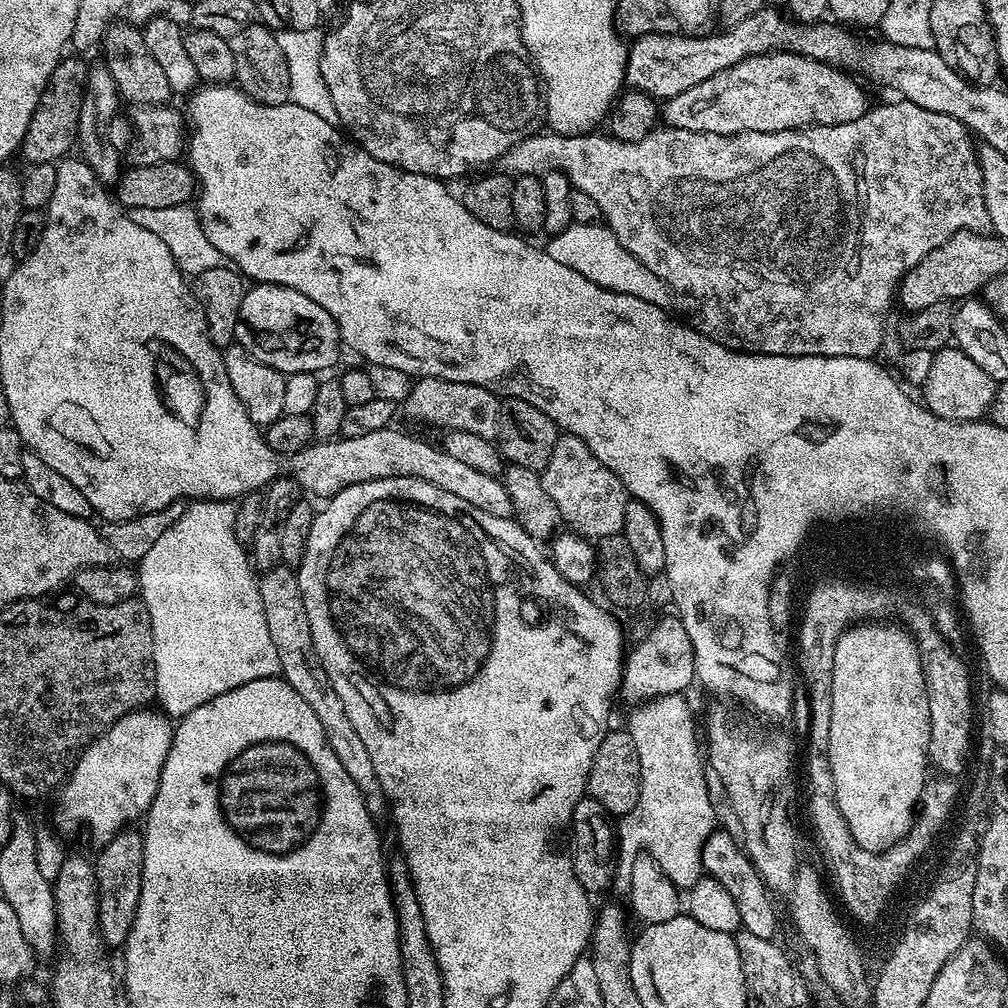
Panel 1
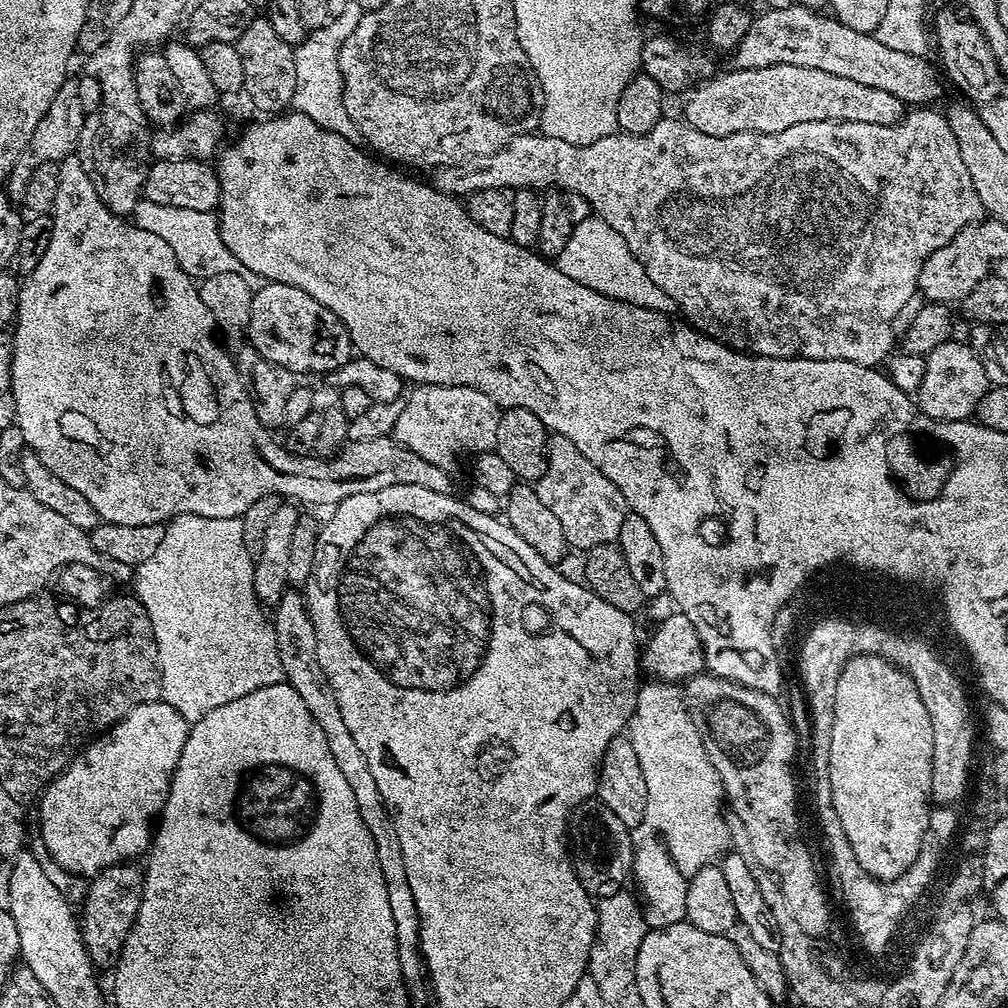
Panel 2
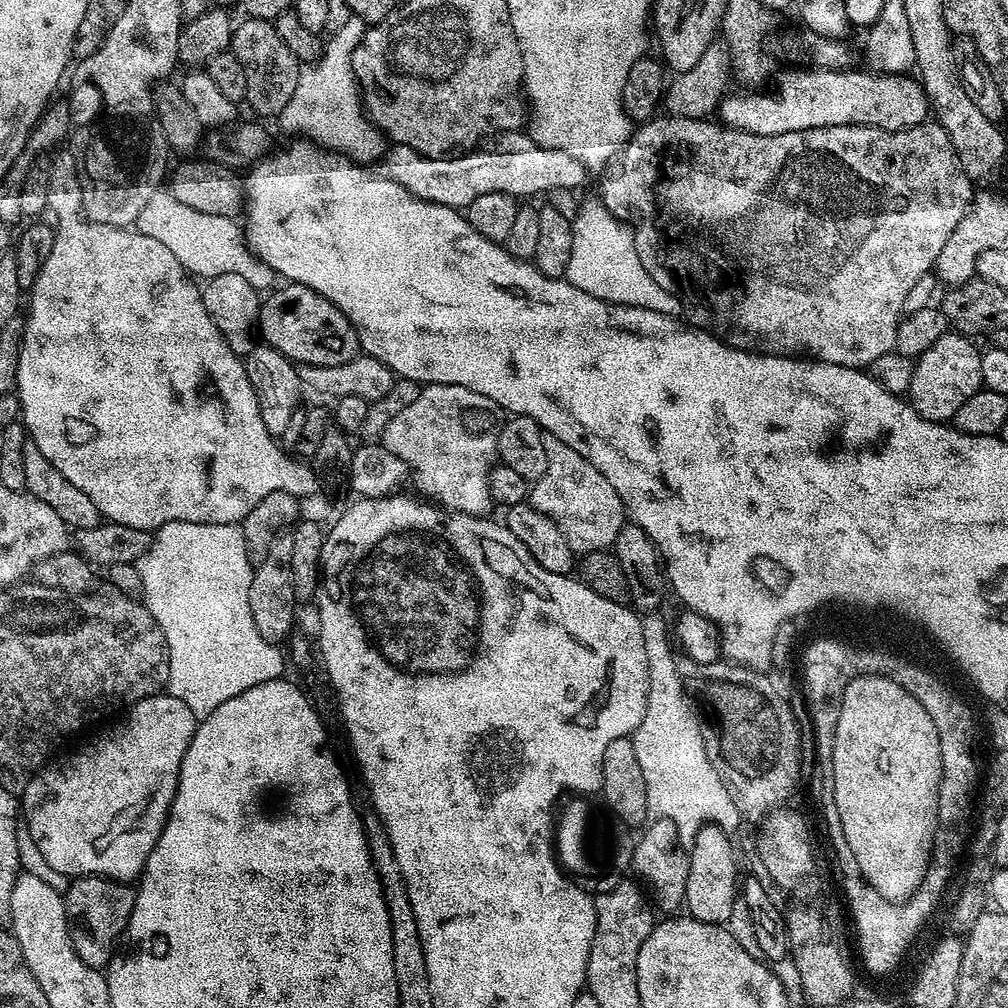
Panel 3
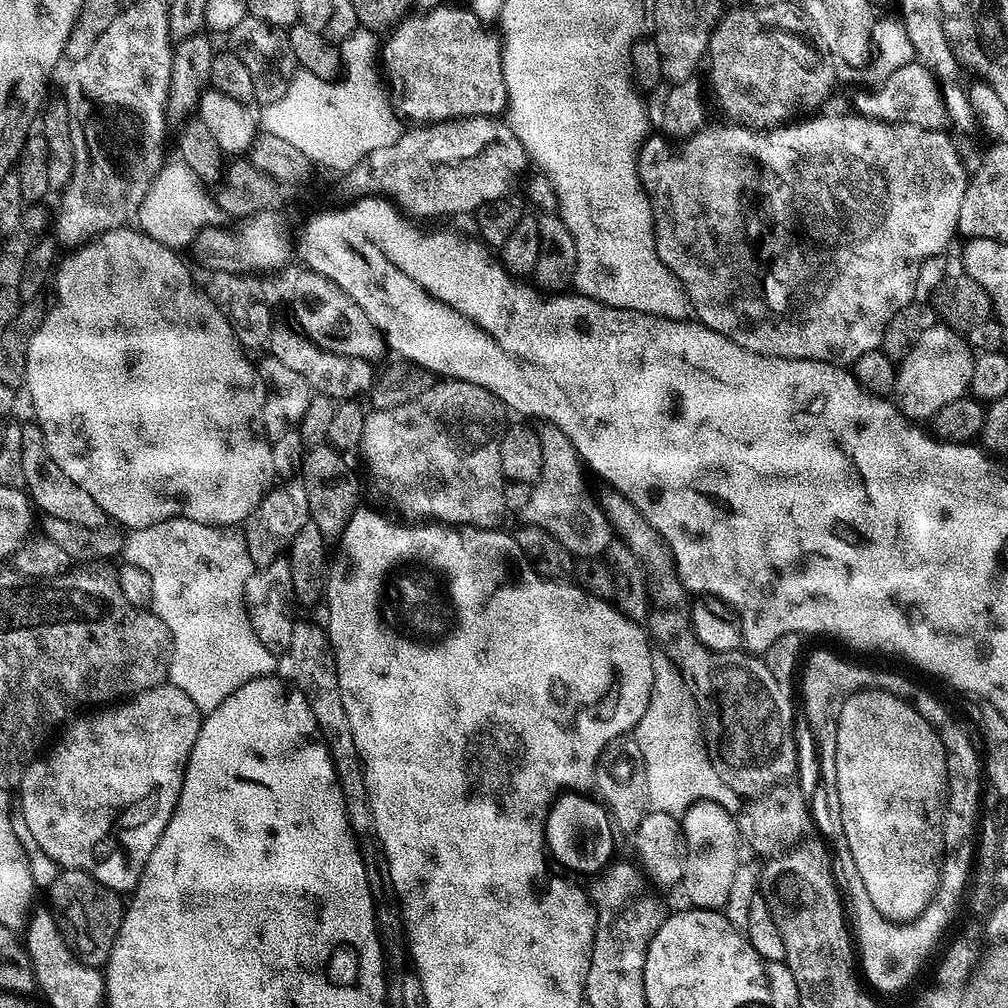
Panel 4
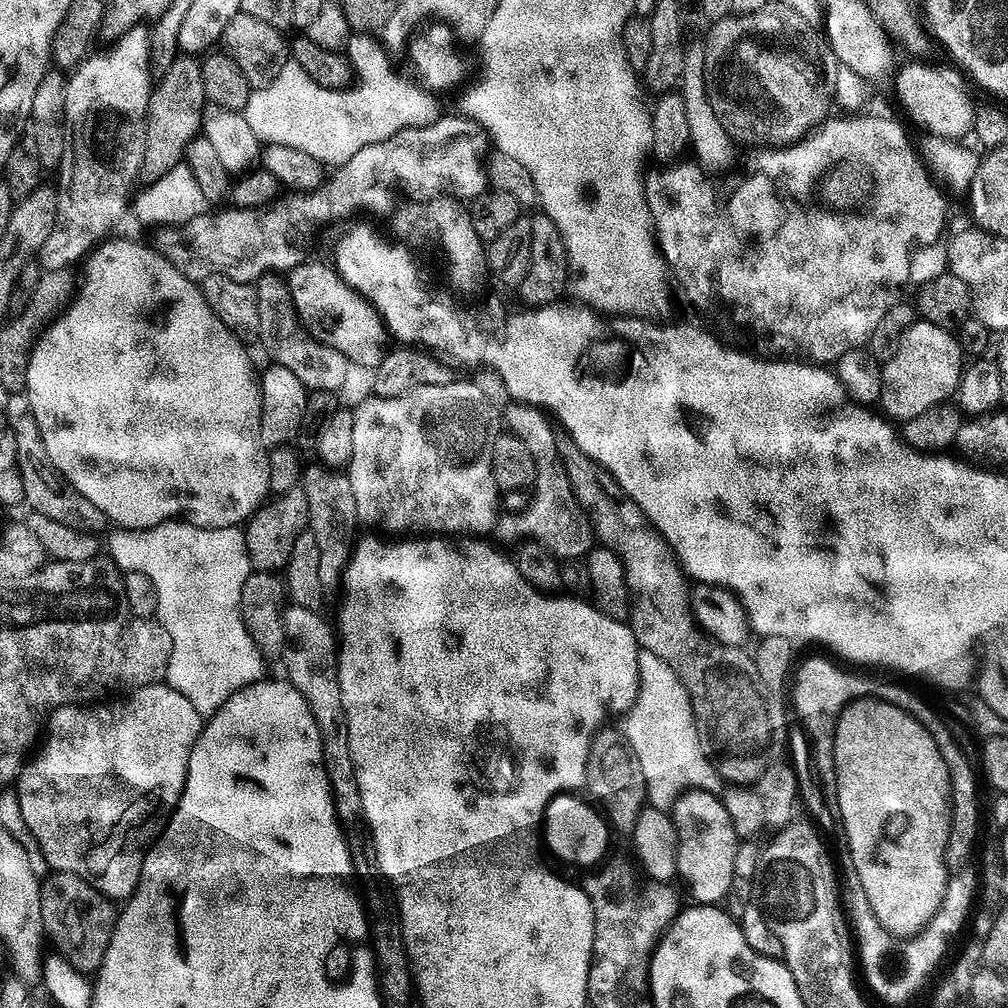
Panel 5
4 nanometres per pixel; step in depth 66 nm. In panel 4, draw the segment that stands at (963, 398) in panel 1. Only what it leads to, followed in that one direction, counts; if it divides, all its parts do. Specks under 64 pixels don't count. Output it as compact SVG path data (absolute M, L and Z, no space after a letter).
M932 322L911 341L895 369L895 380L890 389L896 408L907 420L931 421L942 406L961 399L969 391L974 352L968 349L964 339L953 328Z

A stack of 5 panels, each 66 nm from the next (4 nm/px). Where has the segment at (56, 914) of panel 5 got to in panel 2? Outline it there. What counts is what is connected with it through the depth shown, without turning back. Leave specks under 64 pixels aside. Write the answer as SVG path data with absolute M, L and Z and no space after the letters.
M121 862L102 868L87 881L88 893L84 896L84 913L78 916L80 936L84 939L84 948L97 969L115 969L120 961L120 949L132 929L132 923L140 905L140 895L144 889L144 878L135 863Z

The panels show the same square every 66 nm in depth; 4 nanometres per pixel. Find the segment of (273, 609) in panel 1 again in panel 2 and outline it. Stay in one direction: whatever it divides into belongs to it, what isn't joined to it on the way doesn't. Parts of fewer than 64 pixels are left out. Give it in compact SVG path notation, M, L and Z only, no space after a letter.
M286 590L280 600L274 606L271 613L270 623L274 630L274 638L278 642L278 658L282 658L282 670L284 680L306 702L306 710L310 710L314 722L322 726L322 734L326 734L326 742L330 746L330 754L334 754L334 763L338 770L342 770L342 775L346 778L346 783L350 786L350 791L354 794L354 802L358 802L358 815L362 817L362 822L366 830L370 830L370 838L374 838L374 850L378 850L378 866L382 866L382 878L386 878L386 894L390 898L390 914L394 914L394 926L396 927L396 937L398 938L398 966L402 970L404 986L408 990L408 995L413 1001L420 1000L426 996L426 969L424 967L424 956L420 952L420 919L418 918L418 906L414 906L414 894L410 894L410 882L406 882L406 862L402 862L402 846L398 842L398 834L394 830L392 816L388 813L388 807L384 805L382 794L378 794L378 782L374 782L374 777L370 775L370 766L366 762L366 757L362 755L362 750L358 750L358 742L354 742L353 735L350 734L346 721L342 719L342 710L338 710L338 702L334 698L334 690L322 670L322 665L318 662L318 640L314 638L314 622L308 613L308 605L305 604L303 595L296 590Z

